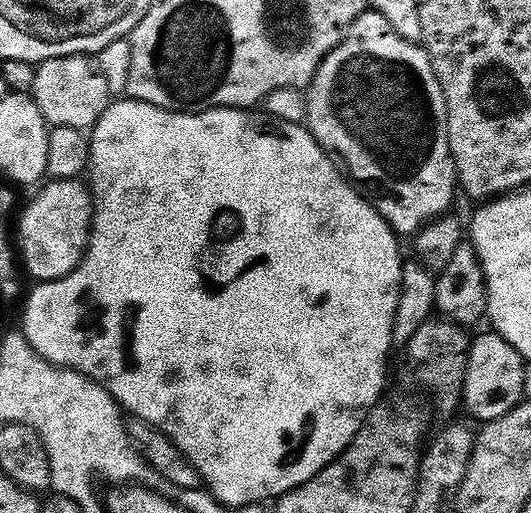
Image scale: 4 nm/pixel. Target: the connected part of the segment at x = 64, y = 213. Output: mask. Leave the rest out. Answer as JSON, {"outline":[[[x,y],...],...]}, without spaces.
{"outline":[[[79,180],[48,181],[38,191],[40,194],[28,204],[19,222],[17,246],[21,251],[22,265],[24,262],[28,272],[39,278],[35,280],[40,283],[59,282],[62,278],[68,278],[78,270],[83,255],[87,253],[93,225],[93,195],[81,183]]]}

